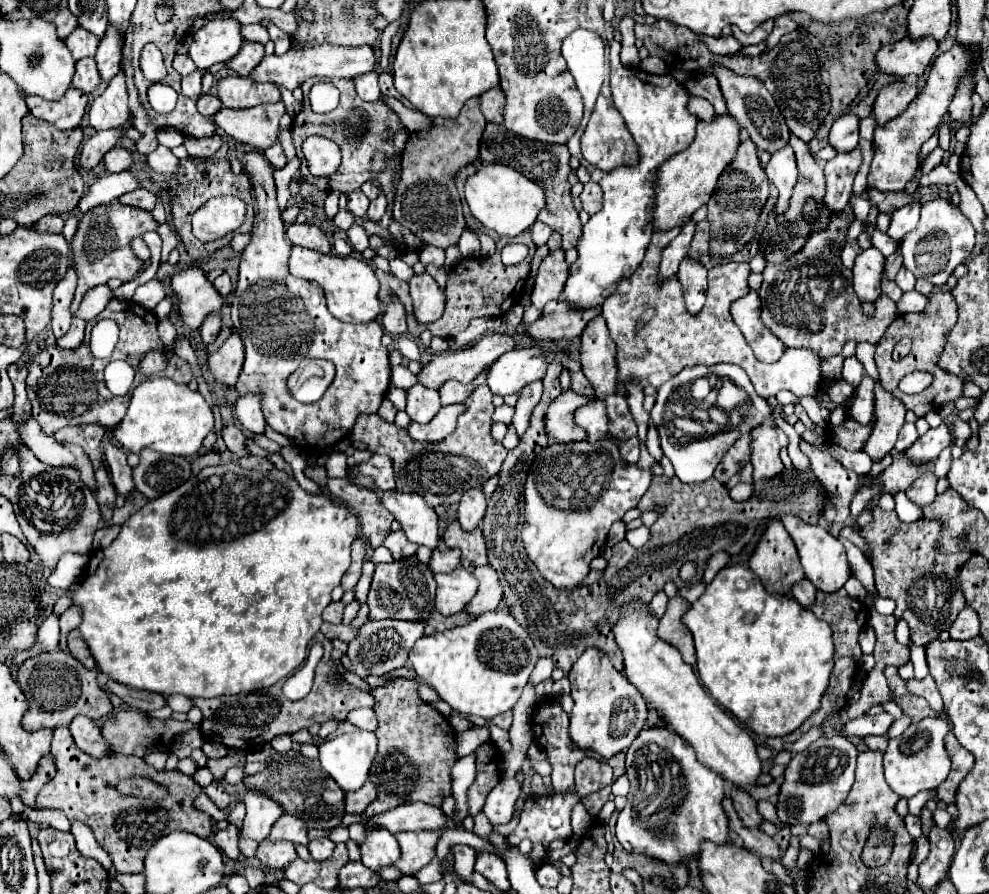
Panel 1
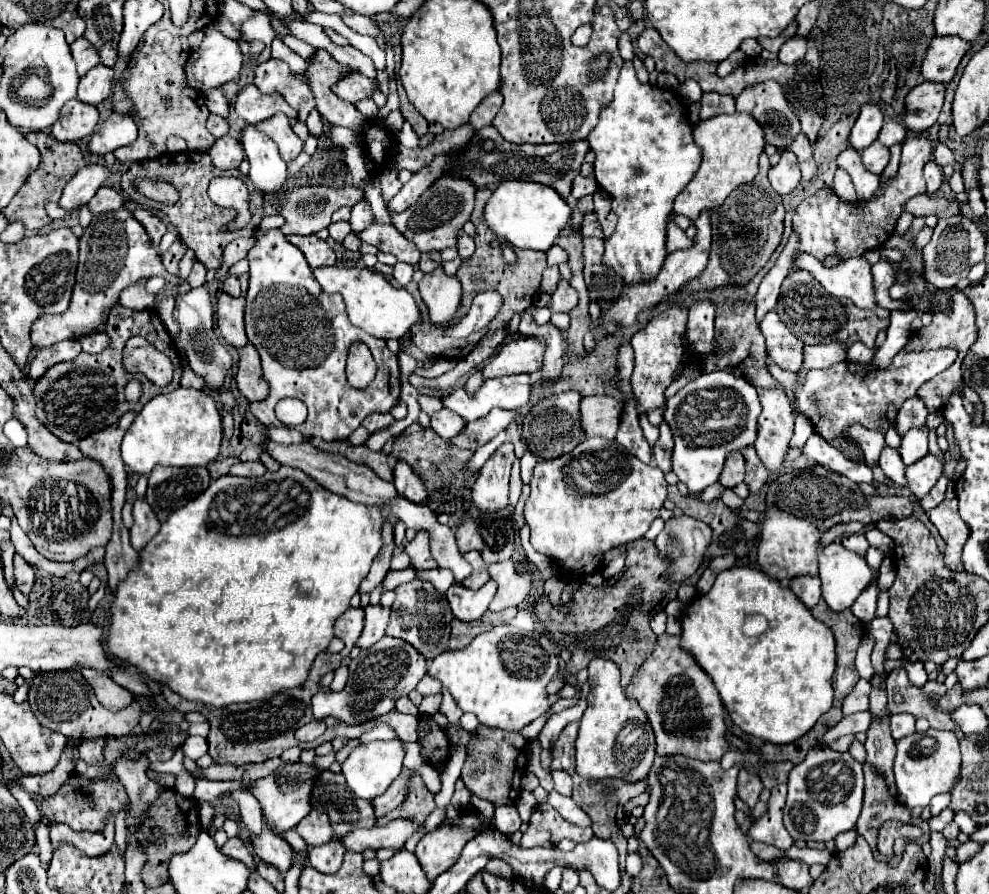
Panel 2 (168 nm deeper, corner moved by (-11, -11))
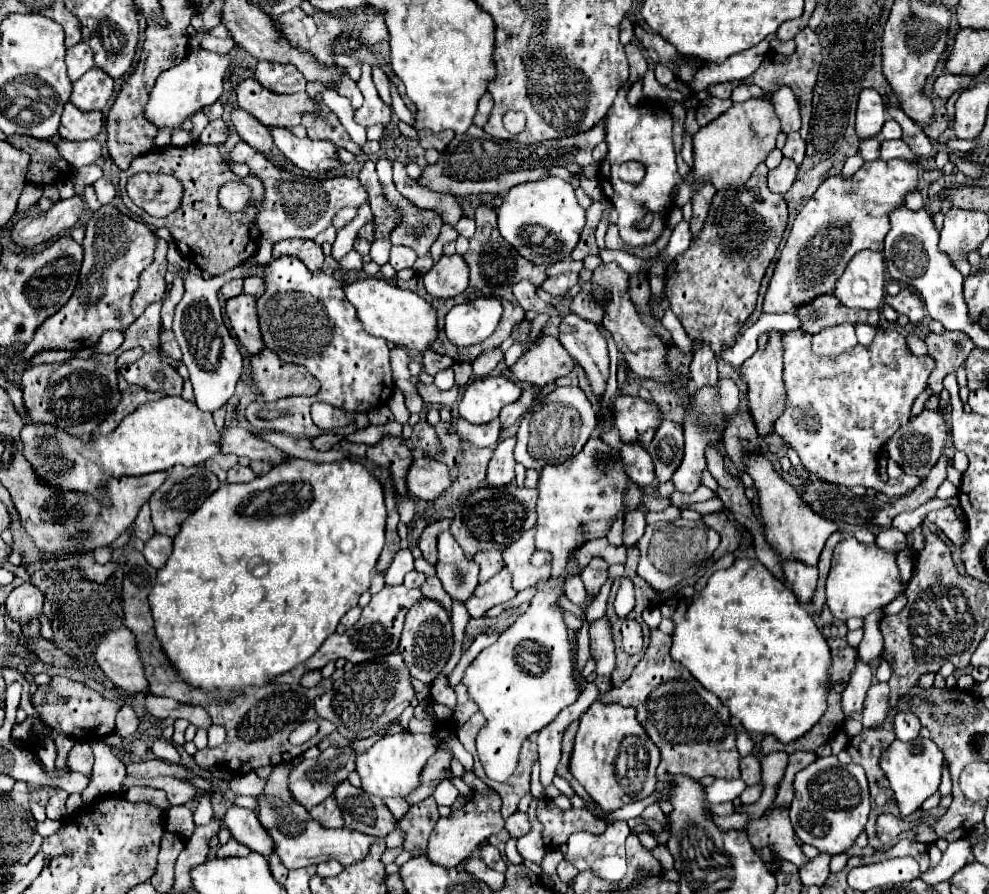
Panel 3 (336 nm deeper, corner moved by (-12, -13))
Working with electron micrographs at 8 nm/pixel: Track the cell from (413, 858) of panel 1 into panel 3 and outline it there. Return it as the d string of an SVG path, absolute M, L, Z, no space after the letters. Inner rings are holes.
M490 789L486 795L476 791L472 795L458 795L458 799L452 805L452 813L448 817L440 817L430 835L428 859L432 859L432 863L438 863L442 867L460 865L466 857L470 857L480 847L480 843L484 843L490 835L494 835L504 827L500 805L502 799L494 789Z

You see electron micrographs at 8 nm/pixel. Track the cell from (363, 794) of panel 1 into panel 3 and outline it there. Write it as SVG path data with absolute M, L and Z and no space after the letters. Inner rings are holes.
M438 749L426 763L424 767L424 775L422 775L422 785L406 799L410 805L430 797L436 789L436 785L444 779L448 779L448 771L450 771L450 761L452 761L452 751L448 749Z

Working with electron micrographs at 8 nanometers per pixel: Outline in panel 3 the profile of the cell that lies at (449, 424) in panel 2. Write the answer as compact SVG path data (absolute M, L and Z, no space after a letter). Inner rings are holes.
M458 417L456 431L462 439L468 439L476 447L494 447L500 439L502 425L500 425L500 419L494 419L494 421L484 423L484 425L472 425L472 423Z

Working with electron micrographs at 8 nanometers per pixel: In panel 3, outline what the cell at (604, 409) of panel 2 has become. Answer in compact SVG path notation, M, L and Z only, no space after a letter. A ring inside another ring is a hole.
M618 395L612 401L612 411L620 439L624 443L636 441L644 431L658 429L662 423L662 413L656 403L646 403L640 397Z

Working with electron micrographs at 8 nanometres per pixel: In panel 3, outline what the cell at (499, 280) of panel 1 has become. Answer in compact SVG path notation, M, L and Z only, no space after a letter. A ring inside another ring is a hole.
M478 207L478 211L476 211L476 233L470 237L470 247L468 247L466 255L464 255L464 259L468 261L468 267L470 267L470 289L476 295L498 297L502 301L502 305L504 305L506 323L500 323L500 327L496 329L496 333L490 339L492 347L498 347L510 335L512 325L518 323L526 315L524 309L512 297L512 285L516 281L520 281L520 279L528 279L534 285L542 285L544 279L546 279L546 267L536 267L536 265L528 263L526 259L522 259L518 255L518 251L514 247L510 247L510 243L506 243L502 239L502 235L498 233L498 225L496 225L496 211L492 207ZM486 223L490 223L492 231L494 231L490 237L484 237L484 233L482 233L482 227Z

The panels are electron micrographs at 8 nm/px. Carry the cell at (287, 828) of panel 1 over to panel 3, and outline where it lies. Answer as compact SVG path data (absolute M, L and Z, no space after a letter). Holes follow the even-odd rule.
M330 795L328 799L324 799L324 803L318 803L316 807L312 807L310 815L314 819L320 819L320 823L324 823L324 827L344 827L342 811L336 805L334 795Z

